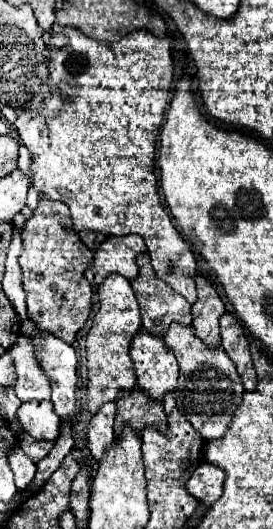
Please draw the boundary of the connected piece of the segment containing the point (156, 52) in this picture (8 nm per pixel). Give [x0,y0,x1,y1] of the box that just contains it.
[18,23,196,303]

